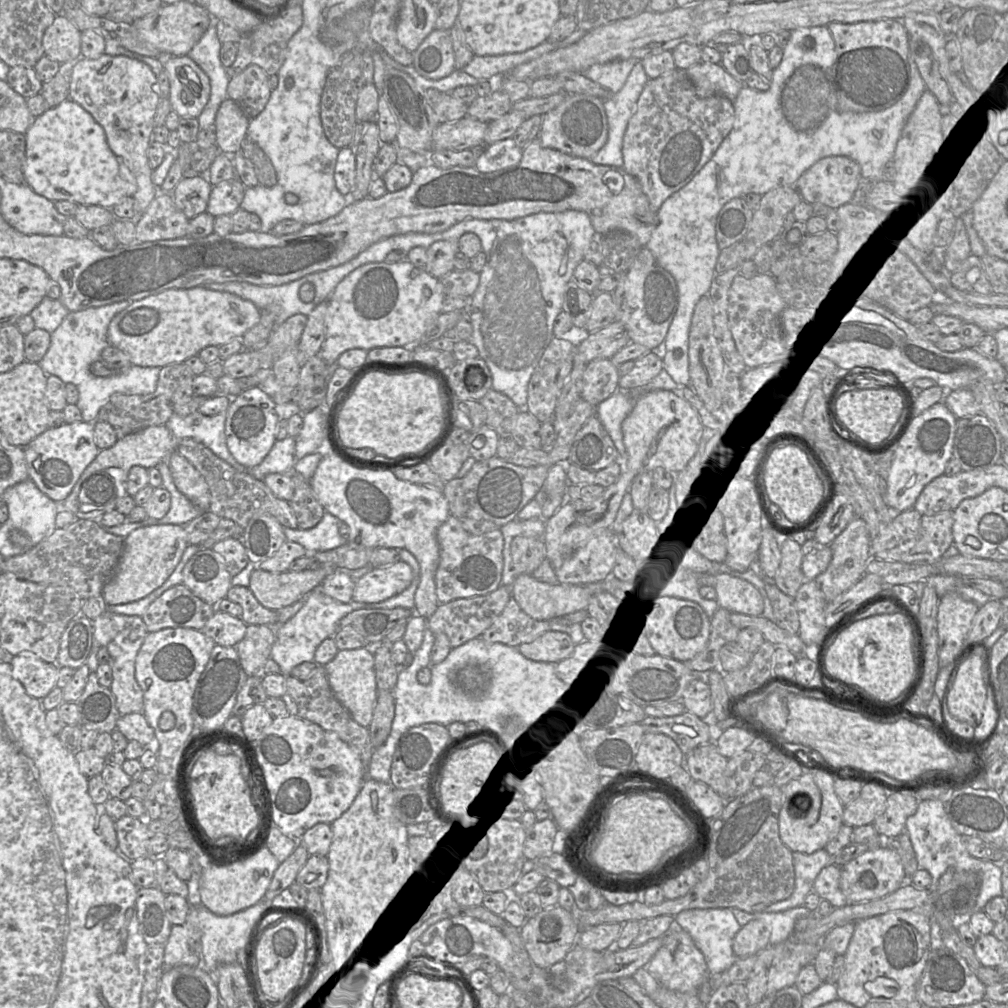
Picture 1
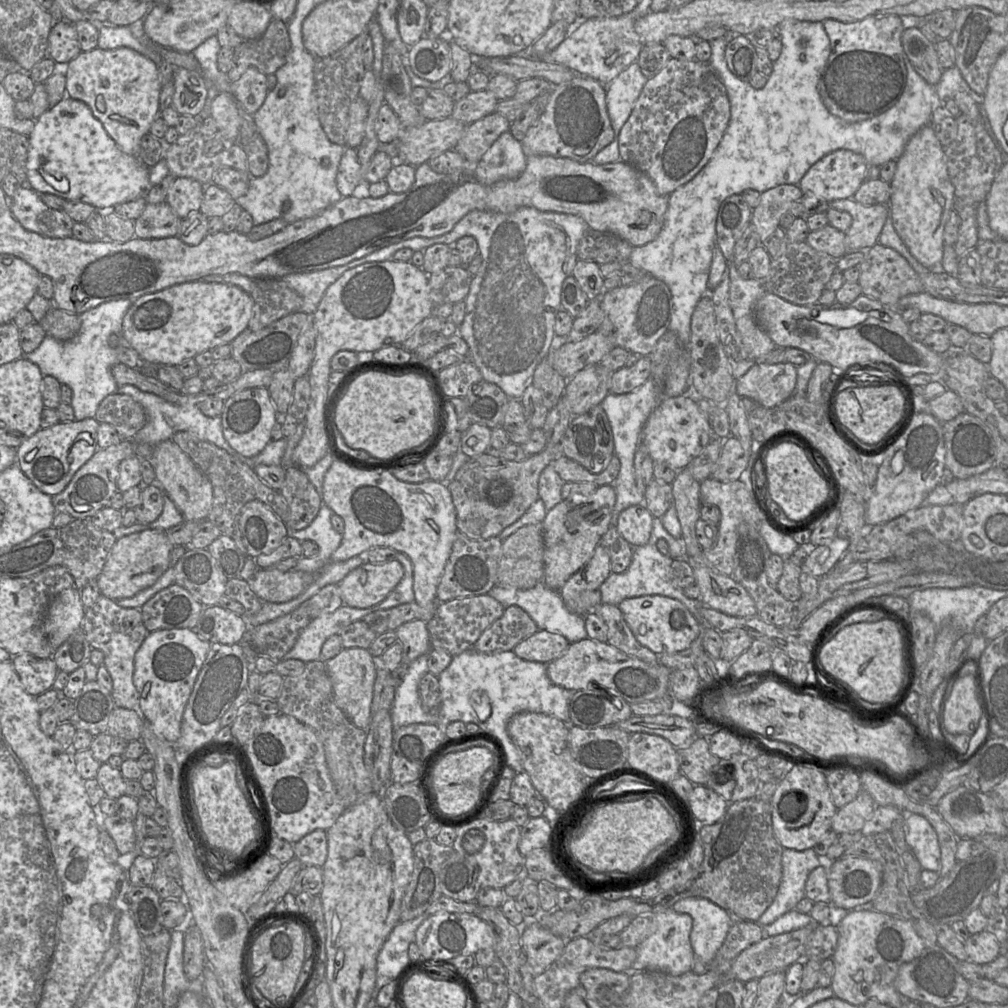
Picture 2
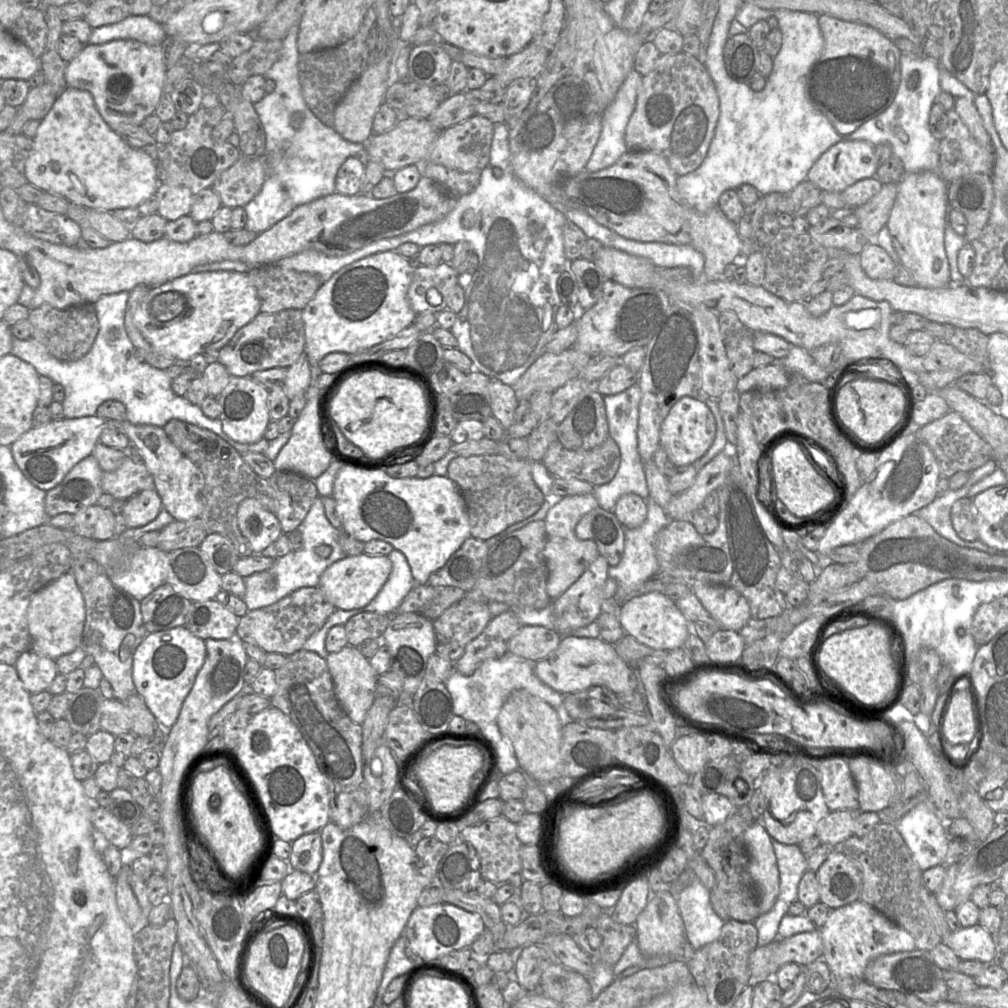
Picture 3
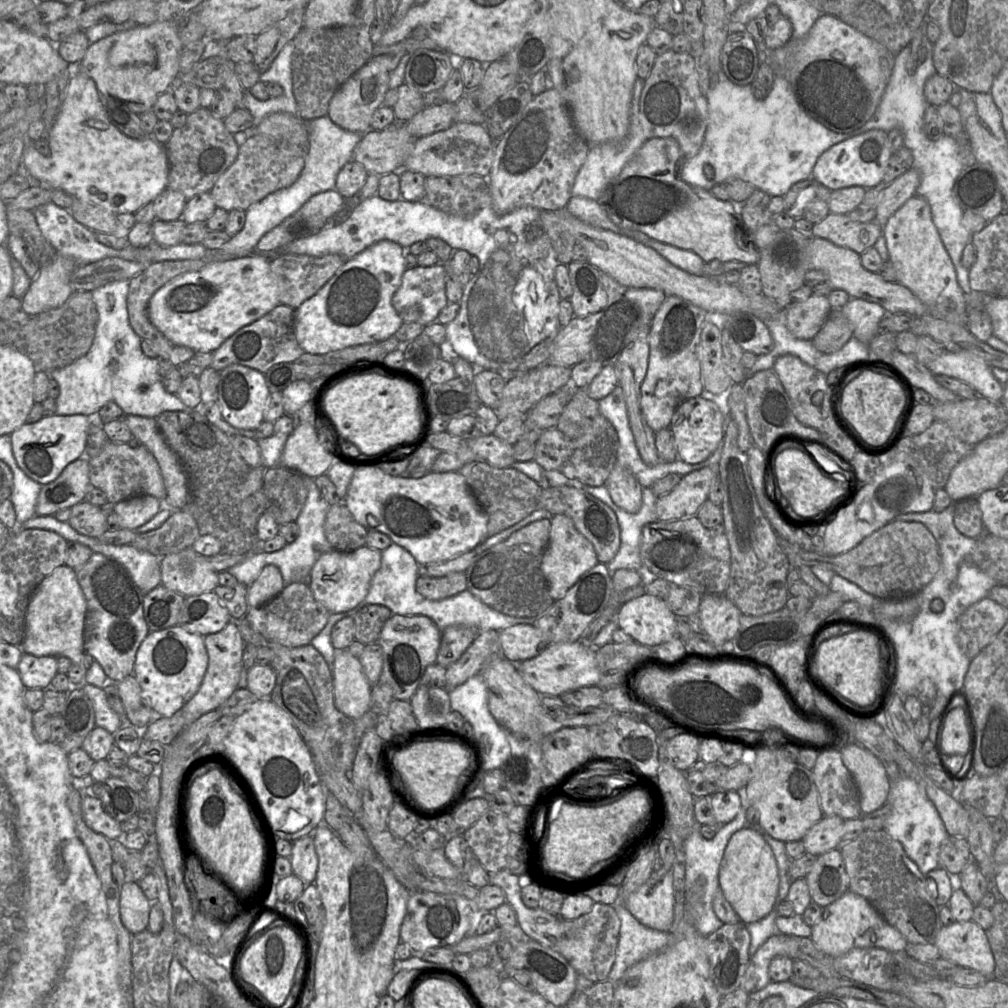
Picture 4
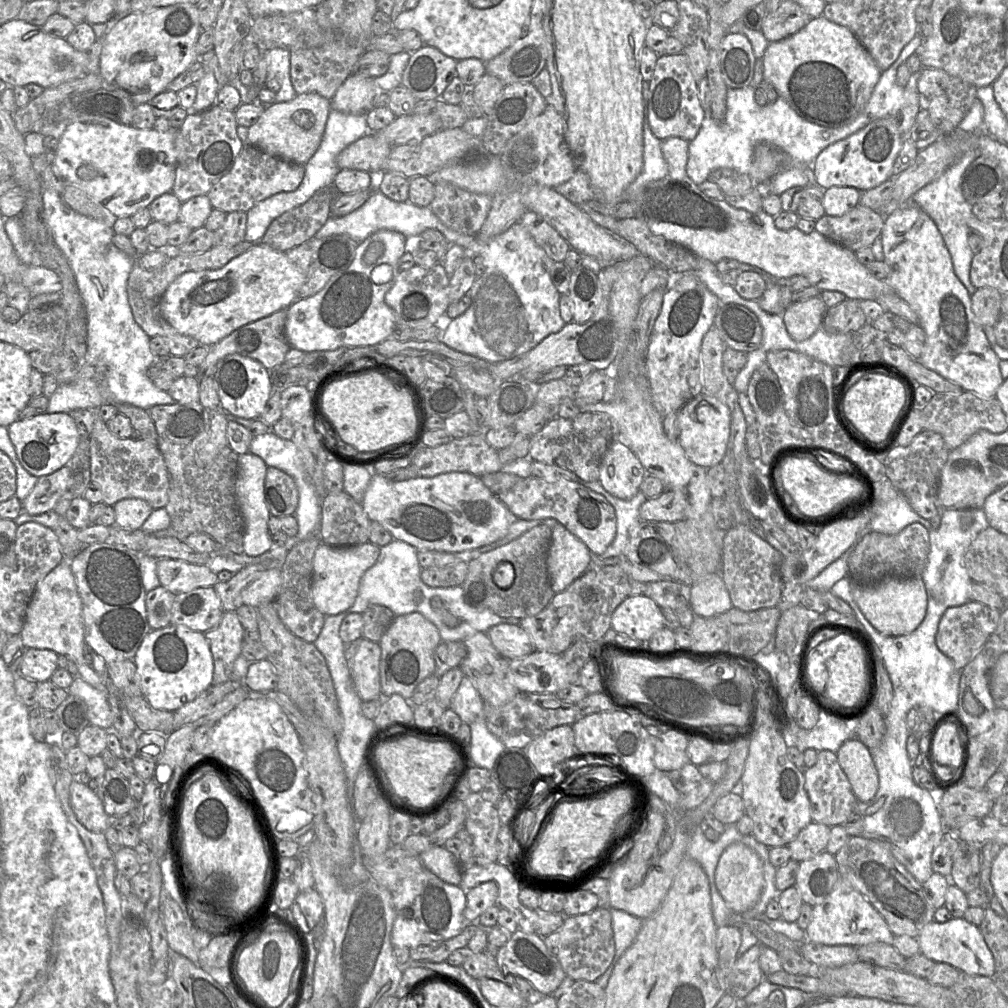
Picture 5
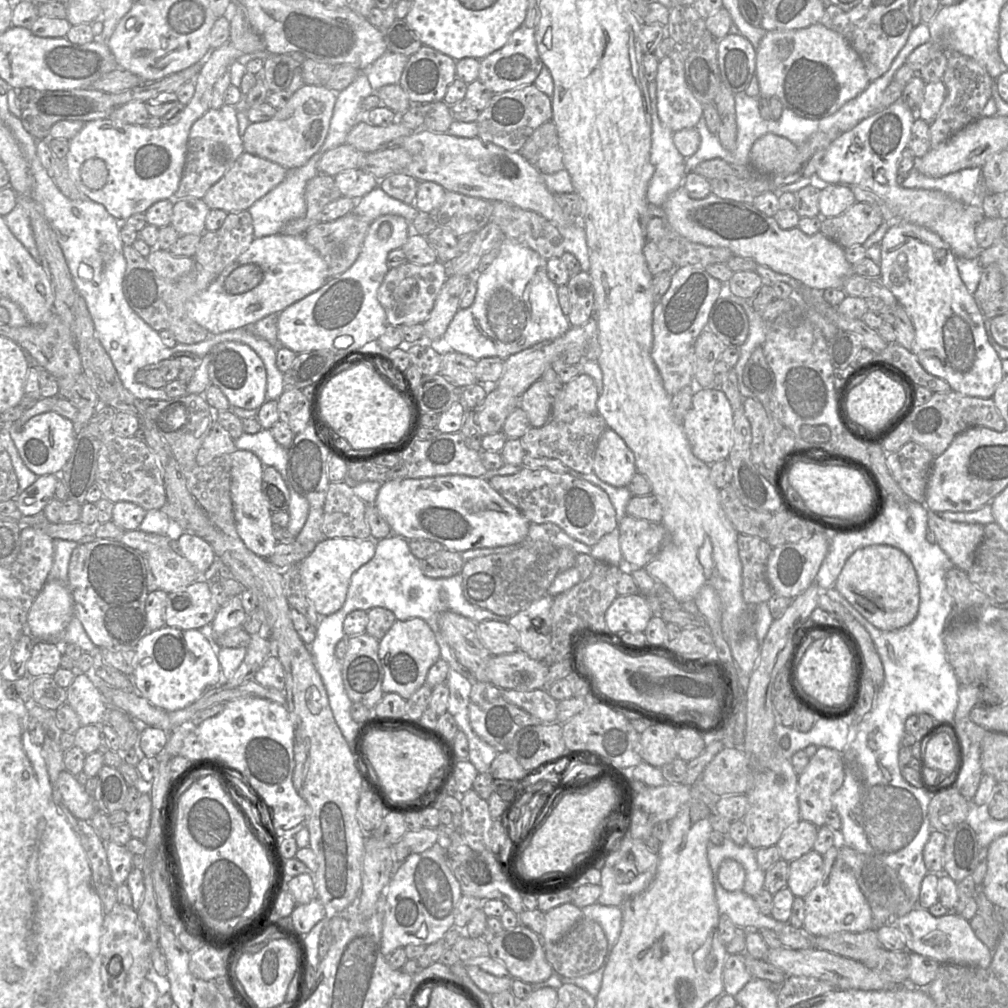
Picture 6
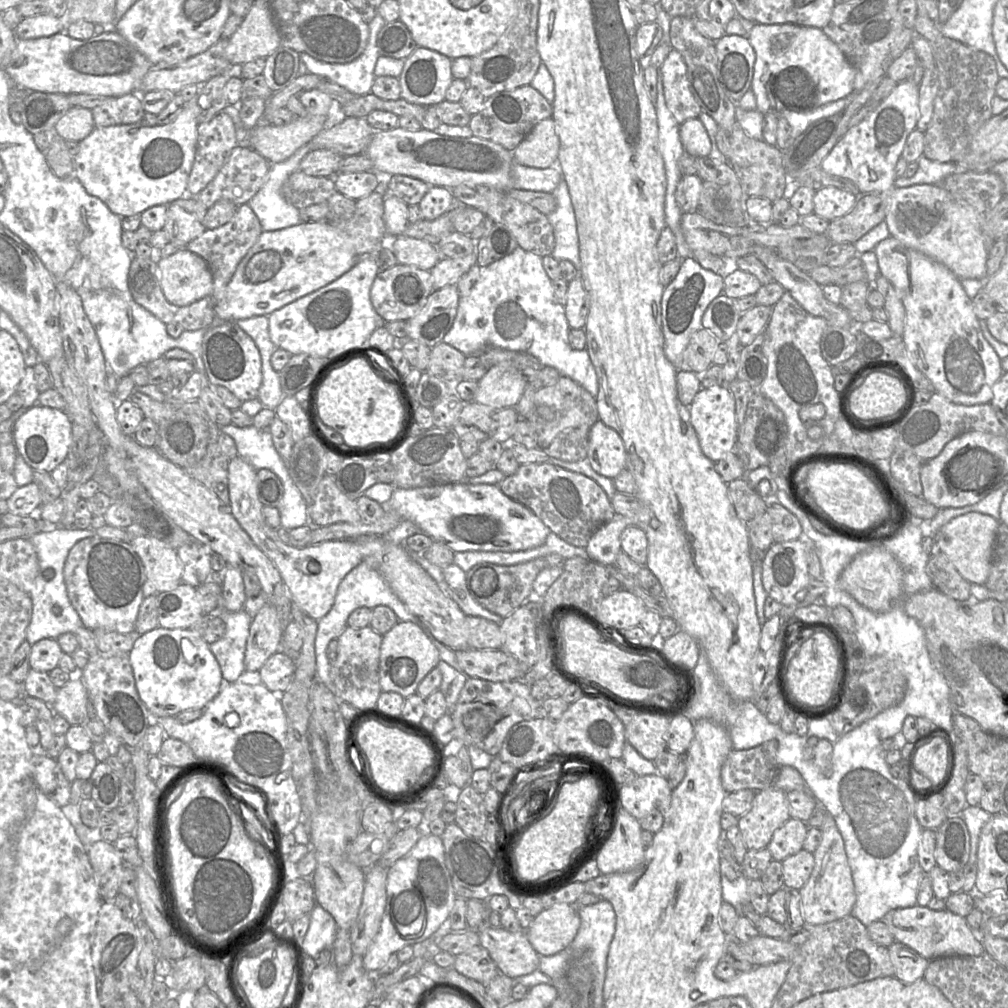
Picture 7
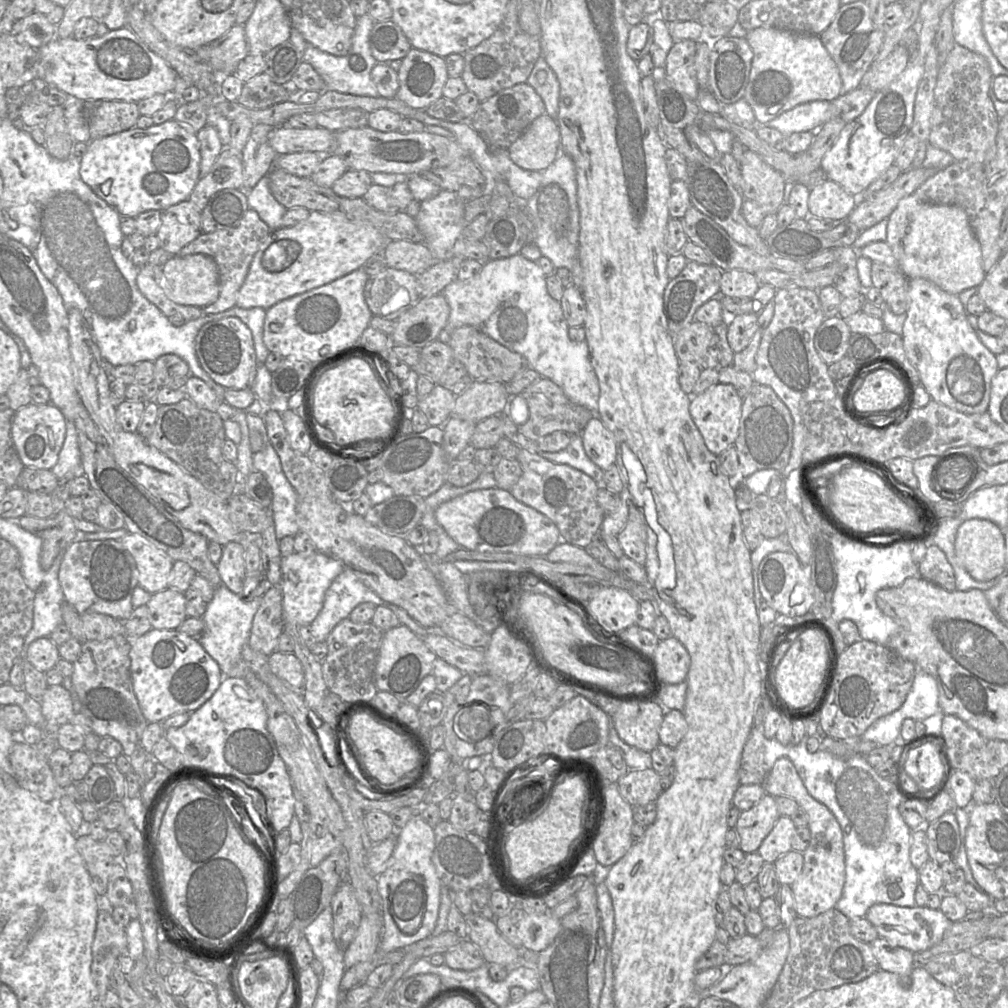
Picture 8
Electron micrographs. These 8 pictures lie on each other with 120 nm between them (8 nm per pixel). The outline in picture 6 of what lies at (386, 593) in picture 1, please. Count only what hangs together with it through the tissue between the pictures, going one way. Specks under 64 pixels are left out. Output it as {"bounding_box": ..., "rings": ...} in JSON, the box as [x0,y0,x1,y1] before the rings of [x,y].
{"bounding_box":[299,538,375,617],"rings":[[[324,538],[299,563],[305,595],[320,617],[331,615],[344,605],[352,575],[373,558],[375,549],[372,538]]]}

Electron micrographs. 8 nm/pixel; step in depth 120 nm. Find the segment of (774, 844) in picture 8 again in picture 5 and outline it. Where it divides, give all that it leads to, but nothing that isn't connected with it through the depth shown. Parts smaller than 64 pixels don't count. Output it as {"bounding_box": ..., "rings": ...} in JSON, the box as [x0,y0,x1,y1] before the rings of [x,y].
{"bounding_box":[787,822,830,862],"rings":[[[810,822],[787,845],[791,859],[801,862],[825,851],[830,838],[830,827],[817,822]]]}

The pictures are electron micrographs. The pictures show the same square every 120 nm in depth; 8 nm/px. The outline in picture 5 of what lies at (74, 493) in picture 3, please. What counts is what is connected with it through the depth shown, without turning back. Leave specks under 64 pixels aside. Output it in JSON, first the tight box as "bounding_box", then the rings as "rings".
{"bounding_box":[22,466,69,515],"rings":[[[64,466],[52,474],[38,478],[28,496],[22,501],[23,512],[40,515],[52,511],[68,491],[69,468]]]}

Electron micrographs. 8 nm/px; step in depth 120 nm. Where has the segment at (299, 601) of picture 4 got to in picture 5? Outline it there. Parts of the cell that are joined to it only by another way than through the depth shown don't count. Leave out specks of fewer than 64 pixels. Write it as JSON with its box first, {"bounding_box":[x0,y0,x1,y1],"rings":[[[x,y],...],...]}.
{"bounding_box":[274,597,326,643],"rings":[[[277,597],[274,607],[282,623],[295,636],[309,643],[318,638],[326,616],[316,608],[303,611],[285,597]]]}

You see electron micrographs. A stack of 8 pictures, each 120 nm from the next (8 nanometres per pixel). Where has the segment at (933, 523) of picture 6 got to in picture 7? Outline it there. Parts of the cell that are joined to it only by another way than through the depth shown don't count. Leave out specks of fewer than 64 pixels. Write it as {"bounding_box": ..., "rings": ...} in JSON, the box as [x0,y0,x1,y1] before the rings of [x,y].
{"bounding_box":[934,512,998,585],"rings":[[[969,512],[955,517],[943,525],[934,535],[936,549],[948,557],[967,581],[985,585],[990,573],[992,549],[998,526],[998,520],[978,512]]]}

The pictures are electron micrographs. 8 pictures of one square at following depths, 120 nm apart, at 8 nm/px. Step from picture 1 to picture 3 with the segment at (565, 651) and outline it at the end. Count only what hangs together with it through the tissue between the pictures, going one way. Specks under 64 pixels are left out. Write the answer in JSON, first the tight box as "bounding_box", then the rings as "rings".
{"bounding_box":[508,626,562,663],"rings":[[[522,626],[509,640],[508,652],[535,663],[558,647],[562,635],[543,626]]]}

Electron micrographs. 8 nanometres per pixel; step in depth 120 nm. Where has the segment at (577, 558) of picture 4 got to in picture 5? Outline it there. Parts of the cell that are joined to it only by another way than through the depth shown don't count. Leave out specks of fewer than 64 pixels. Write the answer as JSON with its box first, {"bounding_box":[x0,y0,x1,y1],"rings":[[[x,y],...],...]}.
{"bounding_box":[547,524,592,593],"rings":[[[562,524],[552,529],[547,568],[554,593],[565,590],[589,567],[592,554],[587,546]]]}

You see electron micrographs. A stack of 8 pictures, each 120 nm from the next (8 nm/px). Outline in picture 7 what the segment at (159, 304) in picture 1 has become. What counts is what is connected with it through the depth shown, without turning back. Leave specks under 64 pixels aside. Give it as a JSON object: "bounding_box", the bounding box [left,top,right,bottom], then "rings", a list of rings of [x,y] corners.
{"bounding_box":[215,220,357,321],"rings":[[[327,220],[301,222],[281,230],[262,231],[238,264],[223,299],[215,303],[215,316],[223,321],[269,316],[283,306],[340,278],[357,261],[353,240],[345,231]]]}

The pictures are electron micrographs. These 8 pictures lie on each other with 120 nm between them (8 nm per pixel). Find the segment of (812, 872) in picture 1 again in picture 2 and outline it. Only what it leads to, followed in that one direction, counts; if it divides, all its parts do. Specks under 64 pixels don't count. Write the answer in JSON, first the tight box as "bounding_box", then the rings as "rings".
{"bounding_box":[757,848,825,927],"rings":[[[783,848],[782,877],[778,892],[757,923],[762,927],[769,925],[783,914],[795,909],[798,902],[806,897],[805,886],[809,874],[823,863],[825,862],[813,848]]]}

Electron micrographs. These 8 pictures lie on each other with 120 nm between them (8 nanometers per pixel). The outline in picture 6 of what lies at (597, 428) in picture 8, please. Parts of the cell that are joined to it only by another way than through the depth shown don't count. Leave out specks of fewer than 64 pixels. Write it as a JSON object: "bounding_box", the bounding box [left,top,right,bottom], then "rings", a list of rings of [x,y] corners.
{"bounding_box":[593,429,637,487],"rings":[[[612,429],[601,435],[593,461],[593,473],[613,487],[627,487],[637,473],[634,454]]]}

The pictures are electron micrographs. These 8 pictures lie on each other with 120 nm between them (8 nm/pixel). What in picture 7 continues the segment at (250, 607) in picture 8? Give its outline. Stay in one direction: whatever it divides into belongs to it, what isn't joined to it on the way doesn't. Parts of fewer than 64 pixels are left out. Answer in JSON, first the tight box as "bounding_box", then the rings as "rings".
{"bounding_box":[209,605,252,683],"rings":[[[222,605],[209,613],[218,616],[226,624],[225,635],[211,643],[209,648],[217,659],[222,677],[234,683],[244,672],[244,658],[252,617],[244,610],[231,612]]]}

